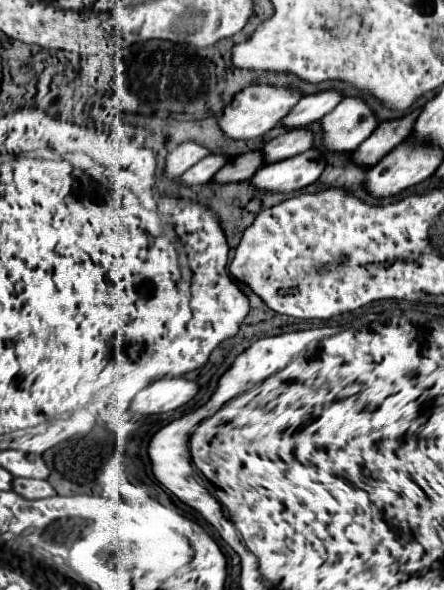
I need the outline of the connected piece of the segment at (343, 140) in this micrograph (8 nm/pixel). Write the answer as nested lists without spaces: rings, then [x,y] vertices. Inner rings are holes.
[[[349,96],[323,118],[323,128],[325,150],[355,150],[377,128],[377,116],[363,98]]]

